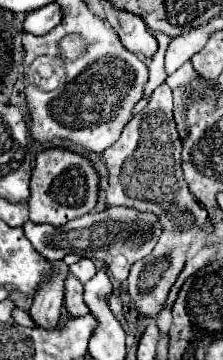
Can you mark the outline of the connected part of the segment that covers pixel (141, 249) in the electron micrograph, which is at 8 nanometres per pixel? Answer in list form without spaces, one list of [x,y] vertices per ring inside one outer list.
[[[110,208],[98,214],[86,214],[58,228],[50,224],[34,224],[34,222],[26,222],[22,228],[24,228],[26,238],[44,258],[52,262],[62,260],[66,254],[98,258],[108,264],[110,274],[120,282],[128,278],[130,266],[138,258],[152,252],[154,244],[158,242],[162,234],[162,228],[158,226],[158,220],[152,218],[152,214],[140,214],[138,210],[130,210],[130,208]]]

